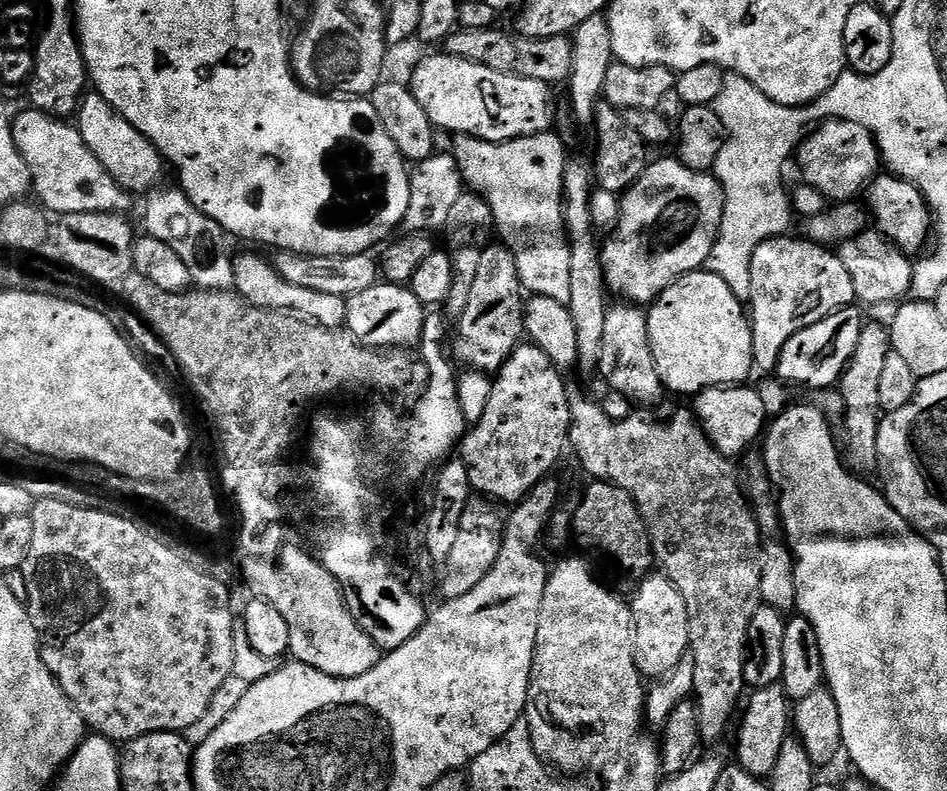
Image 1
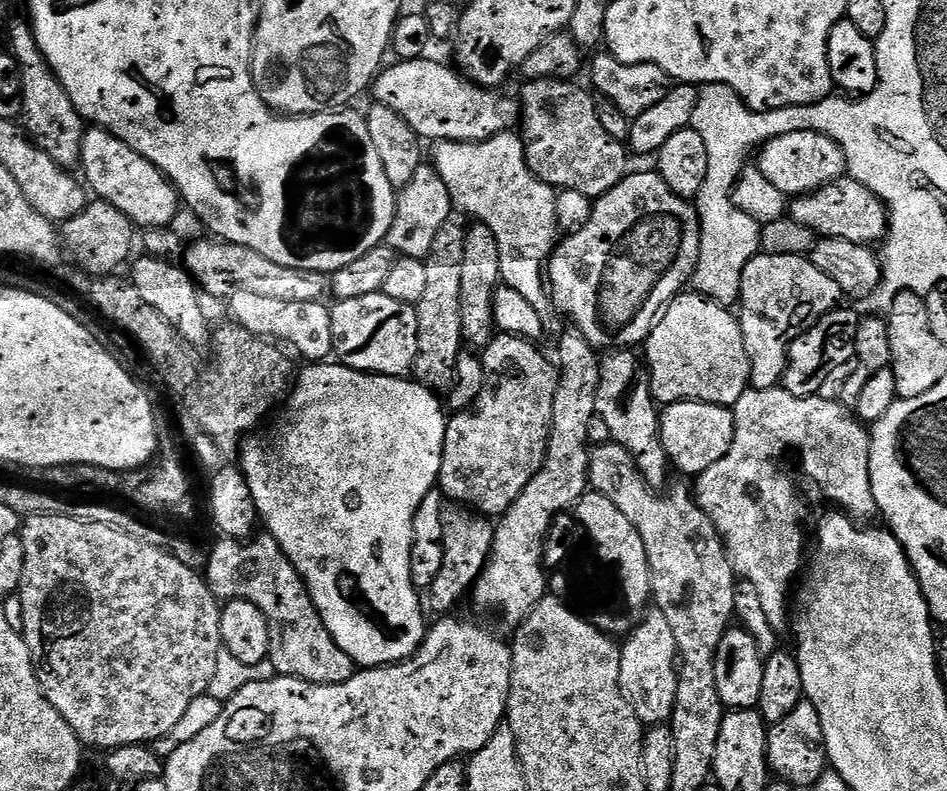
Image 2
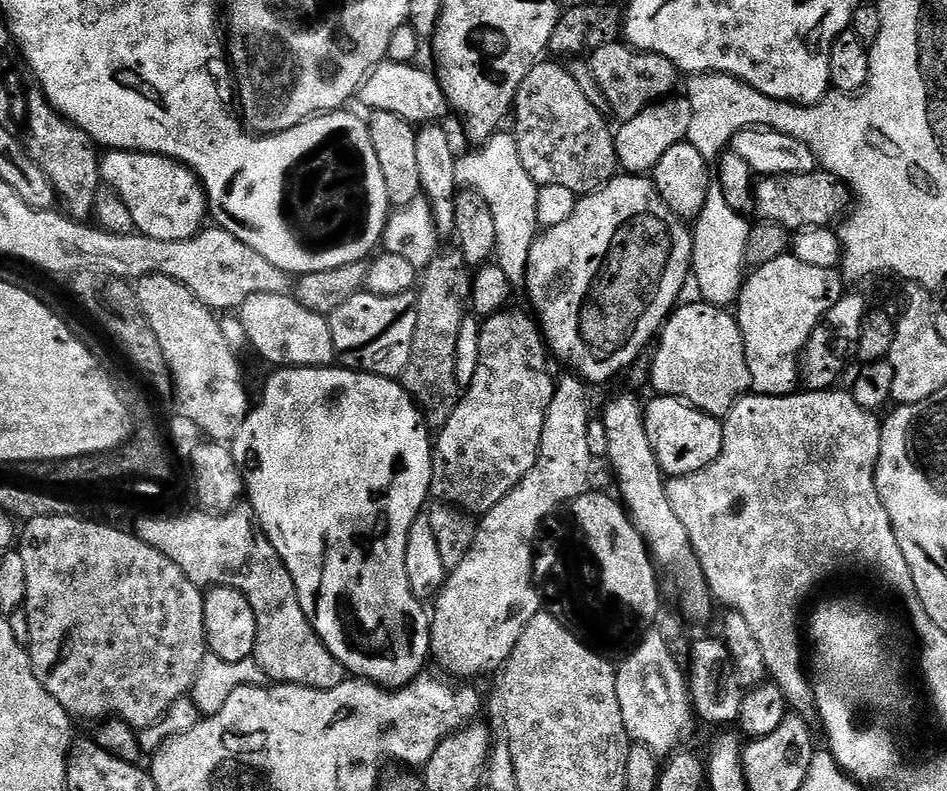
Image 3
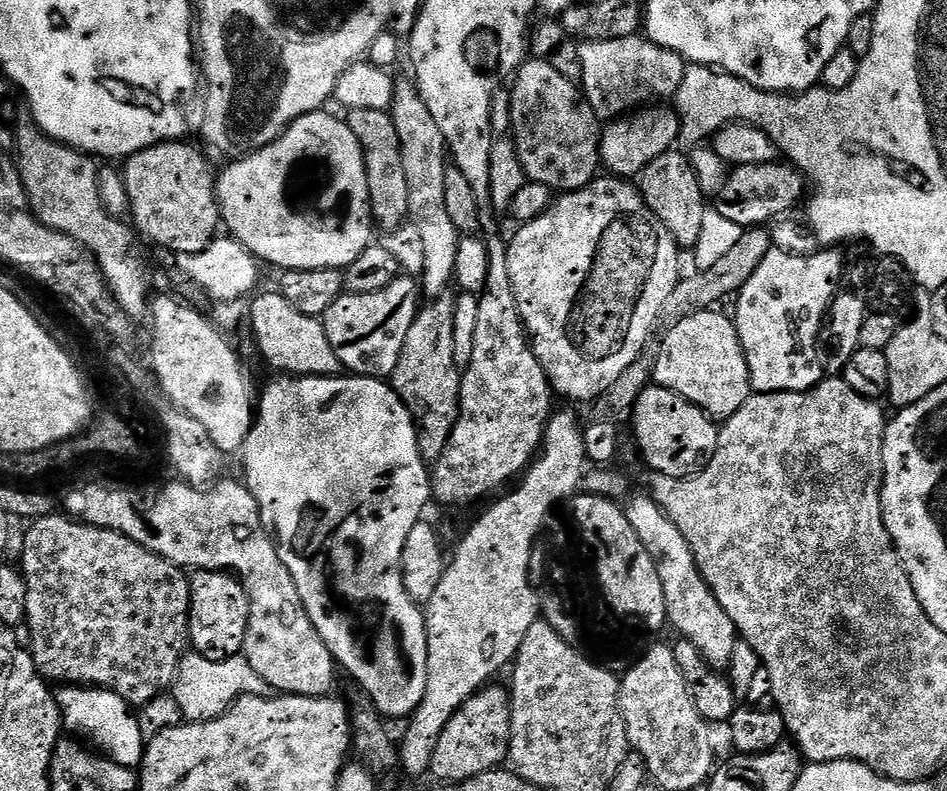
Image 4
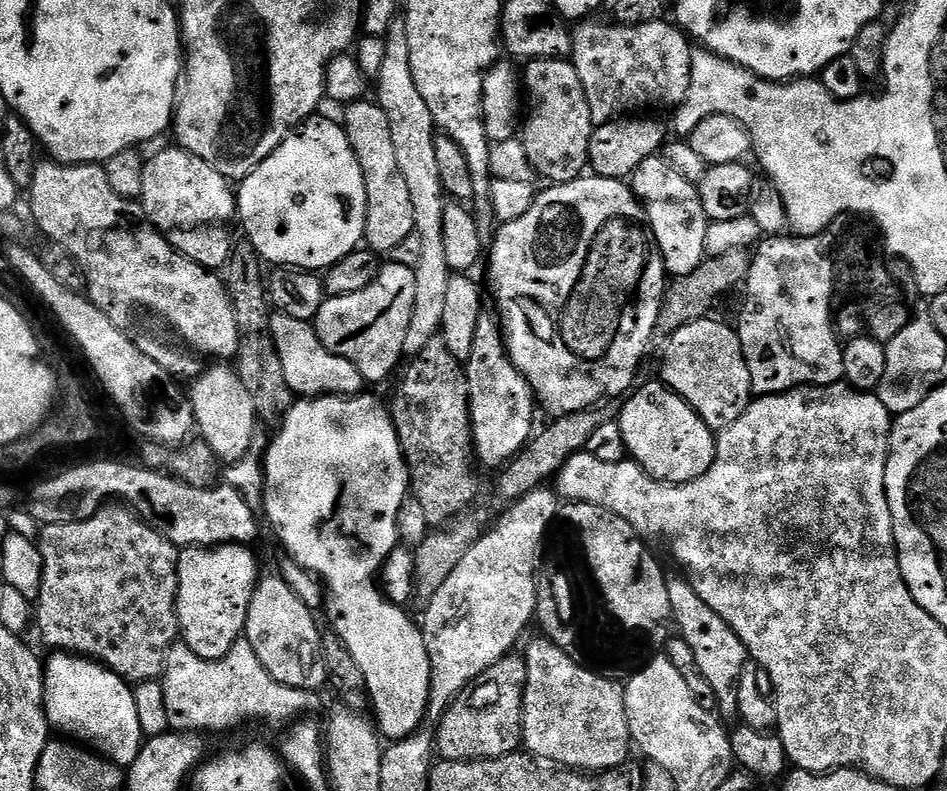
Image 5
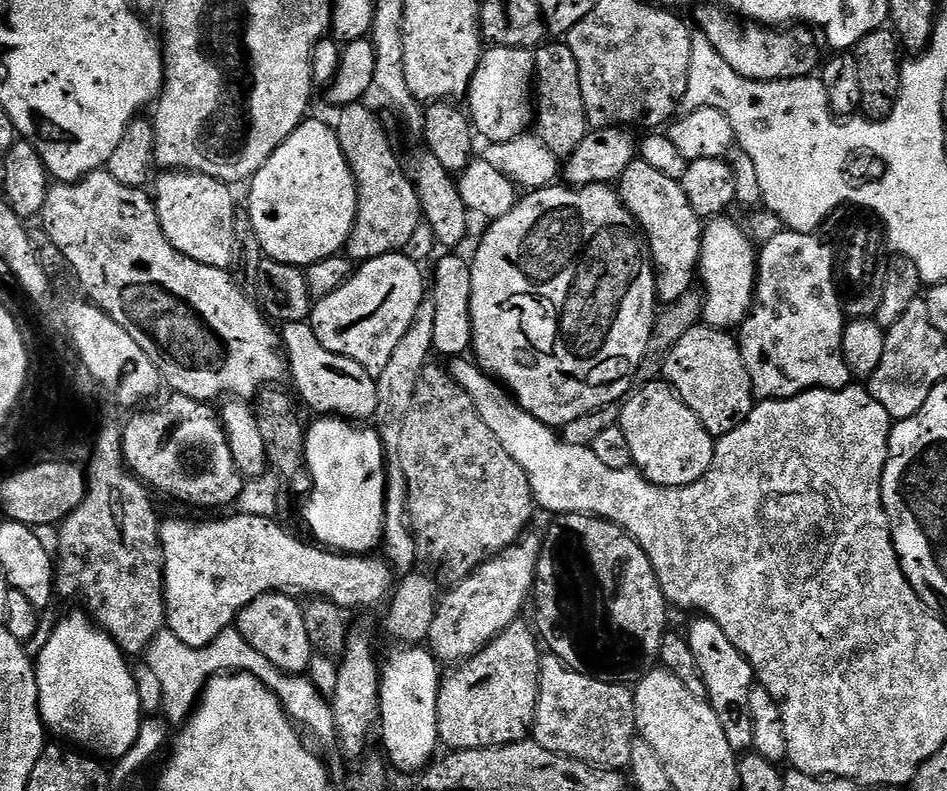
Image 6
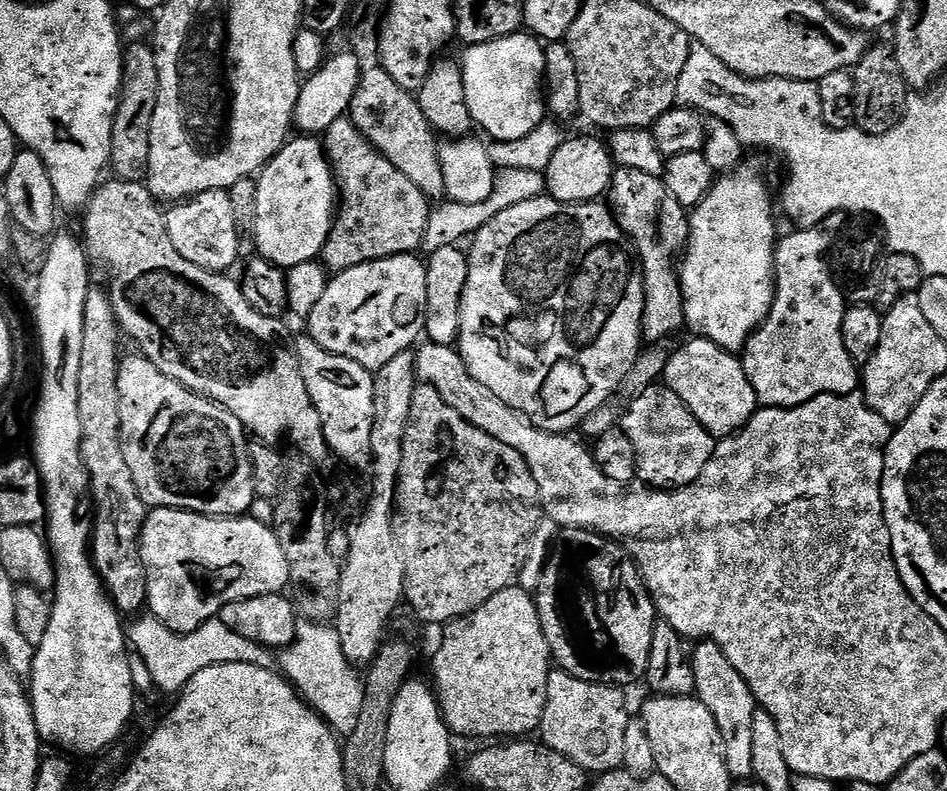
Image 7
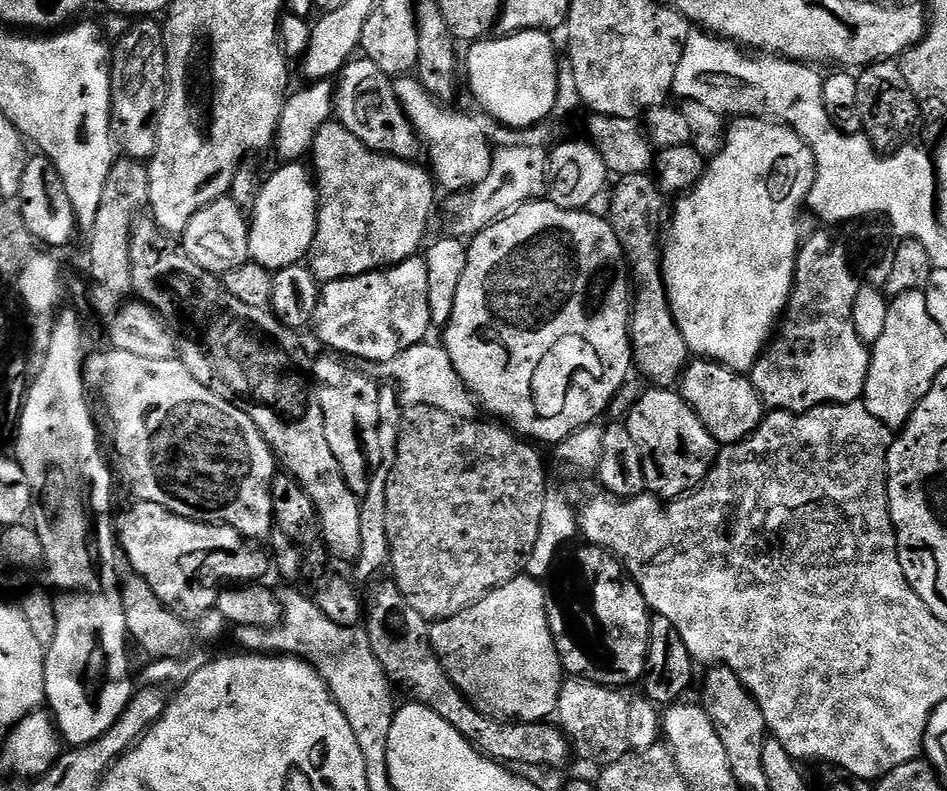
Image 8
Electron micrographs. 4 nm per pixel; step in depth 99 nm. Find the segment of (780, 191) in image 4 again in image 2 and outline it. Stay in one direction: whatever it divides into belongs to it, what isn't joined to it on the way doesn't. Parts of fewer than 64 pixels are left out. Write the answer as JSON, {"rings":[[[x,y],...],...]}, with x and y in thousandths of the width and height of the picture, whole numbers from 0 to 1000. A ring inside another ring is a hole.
{"rings":[[[894,220],[850,248],[839,249],[831,259],[830,268],[838,281],[851,286],[863,300],[892,302],[893,306],[916,311],[923,310],[924,303],[932,305],[939,290],[938,265],[923,245],[923,240],[910,235],[910,230]]]}

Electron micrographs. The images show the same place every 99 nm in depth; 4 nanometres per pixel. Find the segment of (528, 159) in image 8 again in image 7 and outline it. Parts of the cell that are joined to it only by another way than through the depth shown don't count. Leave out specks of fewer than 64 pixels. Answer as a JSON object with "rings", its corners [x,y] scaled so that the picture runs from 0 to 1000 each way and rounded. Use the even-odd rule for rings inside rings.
{"rings":[[[533,212],[525,221],[524,235],[515,253],[505,255],[504,259],[465,255],[456,263],[448,297],[447,317],[454,320],[458,316],[467,316],[467,311],[485,310],[489,298],[494,301],[505,291],[509,291],[509,286],[513,286],[513,281],[517,281],[517,276],[522,276],[527,268],[534,265],[541,257],[563,253],[565,248],[576,247],[576,243],[577,223],[573,216]]]}

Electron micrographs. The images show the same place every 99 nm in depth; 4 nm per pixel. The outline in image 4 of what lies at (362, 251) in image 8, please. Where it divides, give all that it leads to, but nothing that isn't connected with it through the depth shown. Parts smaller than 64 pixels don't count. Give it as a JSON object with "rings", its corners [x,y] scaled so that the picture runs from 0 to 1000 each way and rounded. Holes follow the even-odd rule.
{"rings":[[[374,138],[366,143],[365,150],[380,183],[384,186],[396,282],[400,287],[402,283],[402,290],[405,291],[421,288],[432,277],[433,235],[430,230],[420,164],[414,148],[403,138]]]}

